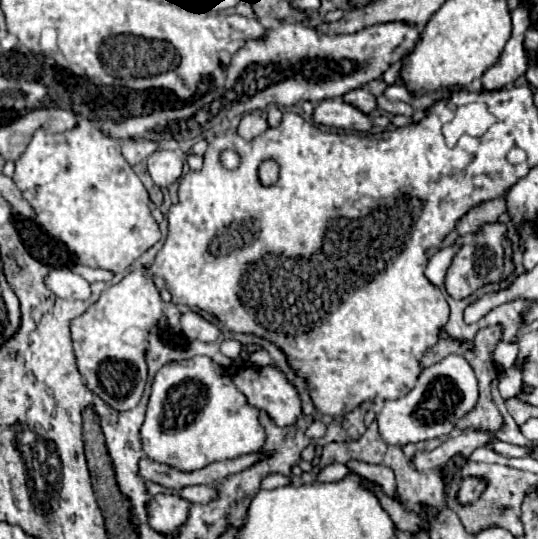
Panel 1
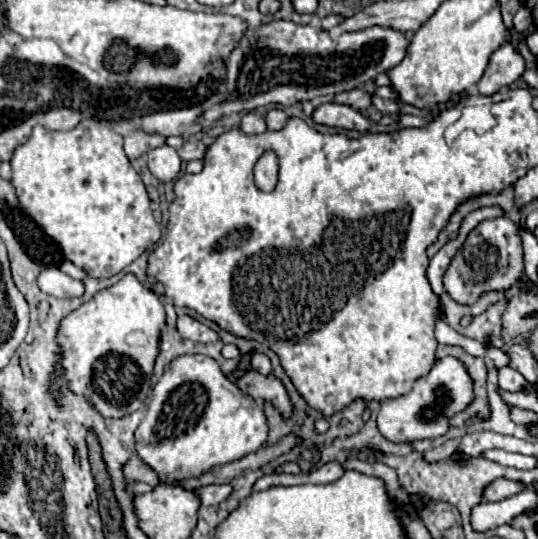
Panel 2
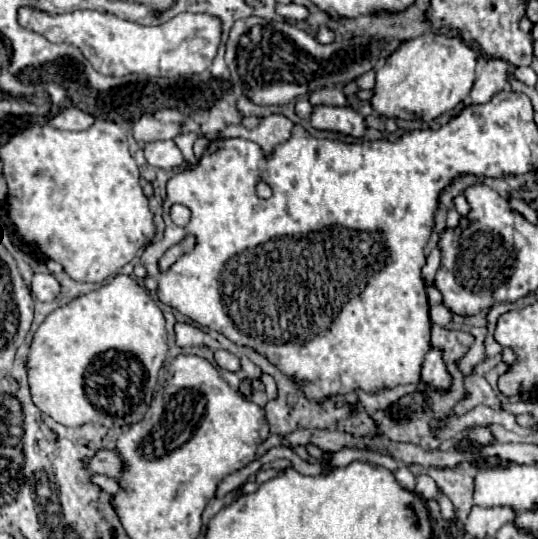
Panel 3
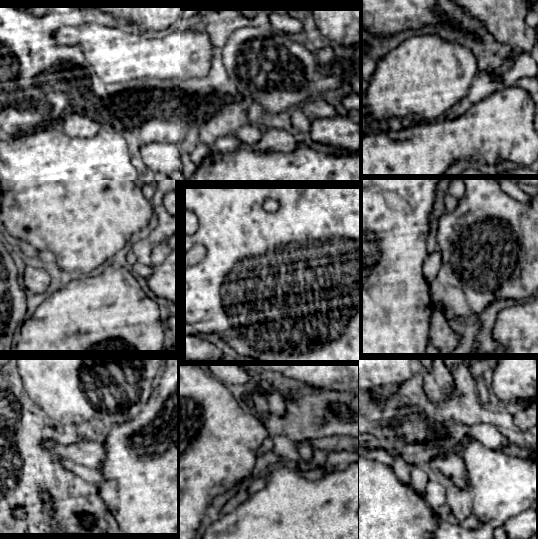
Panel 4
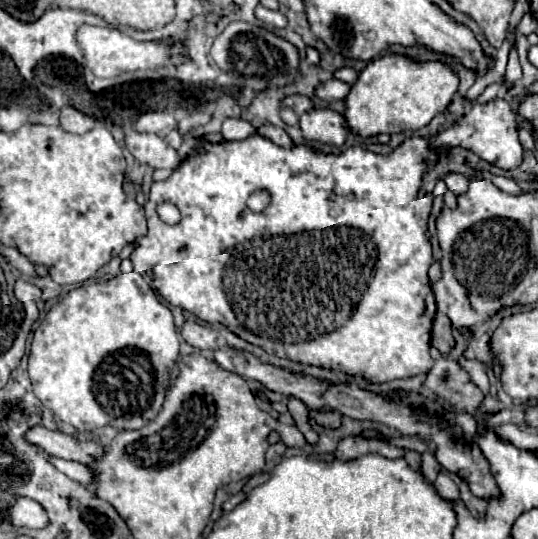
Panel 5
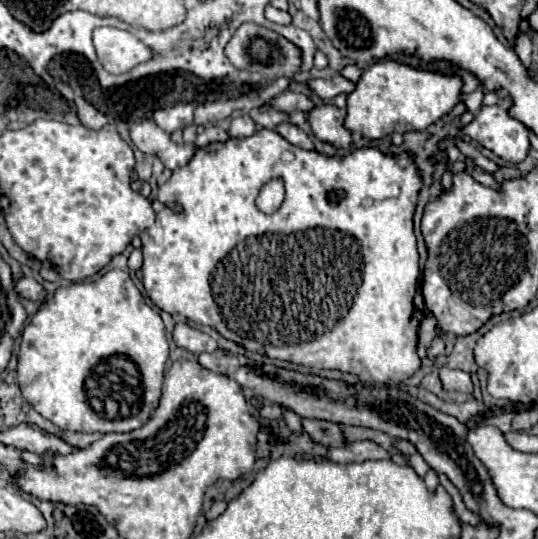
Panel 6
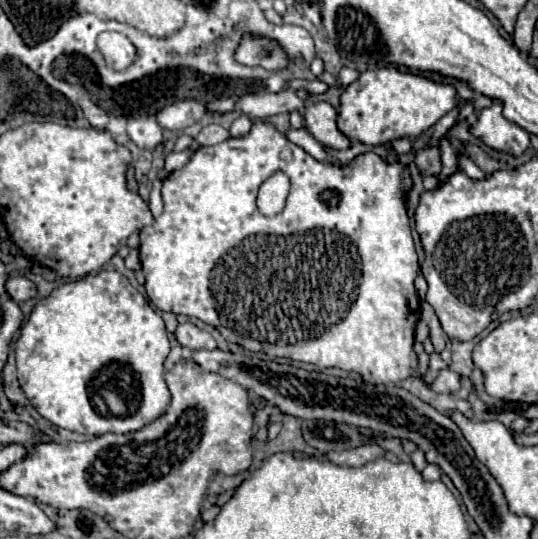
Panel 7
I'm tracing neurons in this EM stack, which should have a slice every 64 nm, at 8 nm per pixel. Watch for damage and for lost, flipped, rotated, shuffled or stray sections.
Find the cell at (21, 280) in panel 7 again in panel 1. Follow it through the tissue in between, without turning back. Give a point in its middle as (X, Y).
(66, 285)

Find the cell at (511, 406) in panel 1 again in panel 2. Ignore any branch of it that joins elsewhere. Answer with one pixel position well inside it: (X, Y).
(521, 417)

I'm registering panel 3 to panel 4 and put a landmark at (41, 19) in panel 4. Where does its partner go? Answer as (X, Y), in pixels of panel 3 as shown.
(41, 12)

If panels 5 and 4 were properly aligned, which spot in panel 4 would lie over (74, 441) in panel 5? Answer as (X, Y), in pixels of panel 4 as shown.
(61, 437)

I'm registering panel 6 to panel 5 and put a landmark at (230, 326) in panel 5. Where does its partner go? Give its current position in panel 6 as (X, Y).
(220, 329)

